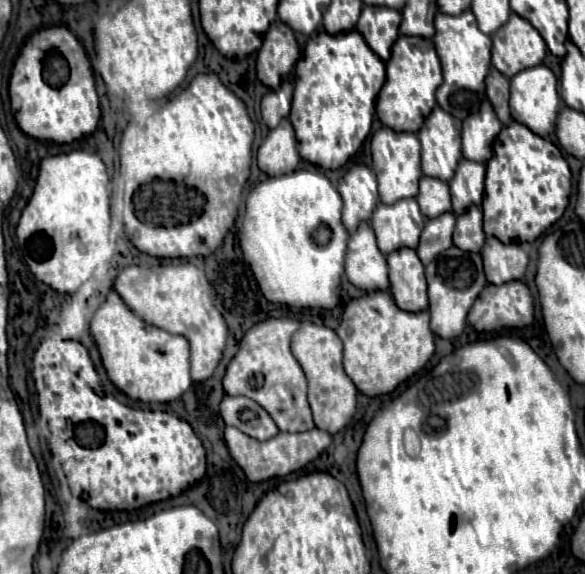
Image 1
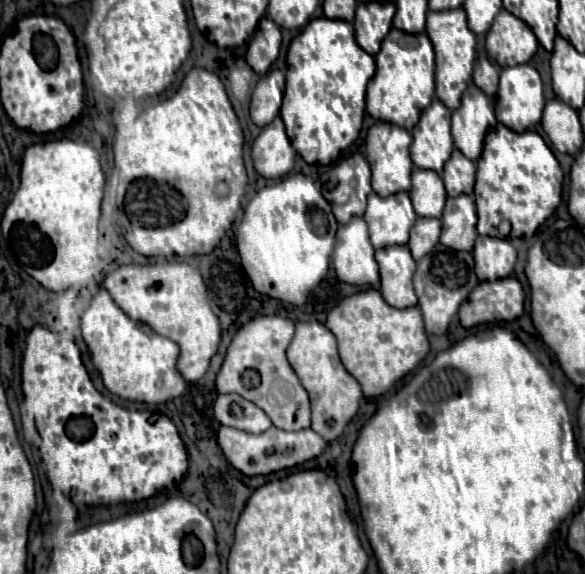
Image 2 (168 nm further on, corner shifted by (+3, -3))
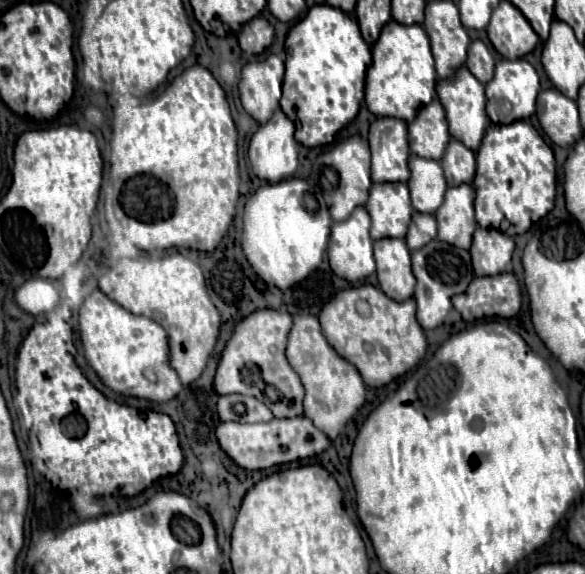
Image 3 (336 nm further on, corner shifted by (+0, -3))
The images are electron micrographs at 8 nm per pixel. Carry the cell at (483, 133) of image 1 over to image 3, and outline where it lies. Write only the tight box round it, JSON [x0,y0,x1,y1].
[437,65,489,149]

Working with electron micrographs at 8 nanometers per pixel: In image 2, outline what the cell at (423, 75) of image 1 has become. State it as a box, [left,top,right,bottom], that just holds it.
[366,29,434,131]

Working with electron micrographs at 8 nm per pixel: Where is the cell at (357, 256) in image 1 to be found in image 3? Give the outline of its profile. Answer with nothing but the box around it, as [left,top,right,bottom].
[329,207,375,281]

